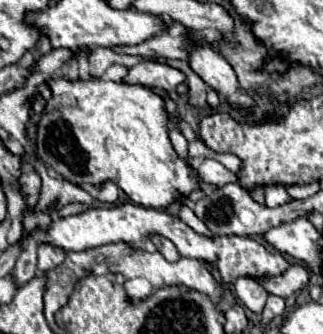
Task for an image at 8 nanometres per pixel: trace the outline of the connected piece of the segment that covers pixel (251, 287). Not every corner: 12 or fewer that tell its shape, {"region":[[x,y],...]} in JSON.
{"region":[[248,276],[236,278],[234,287],[252,312],[262,312],[266,292]]}

